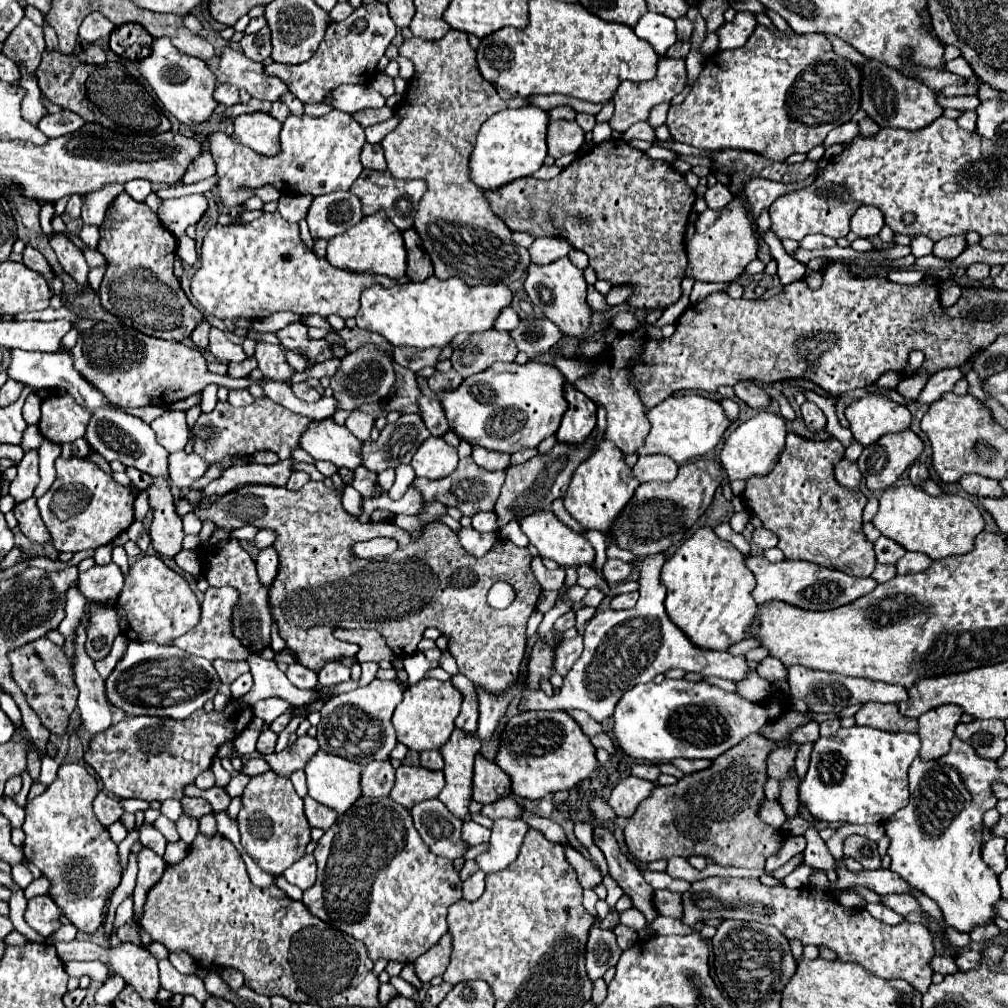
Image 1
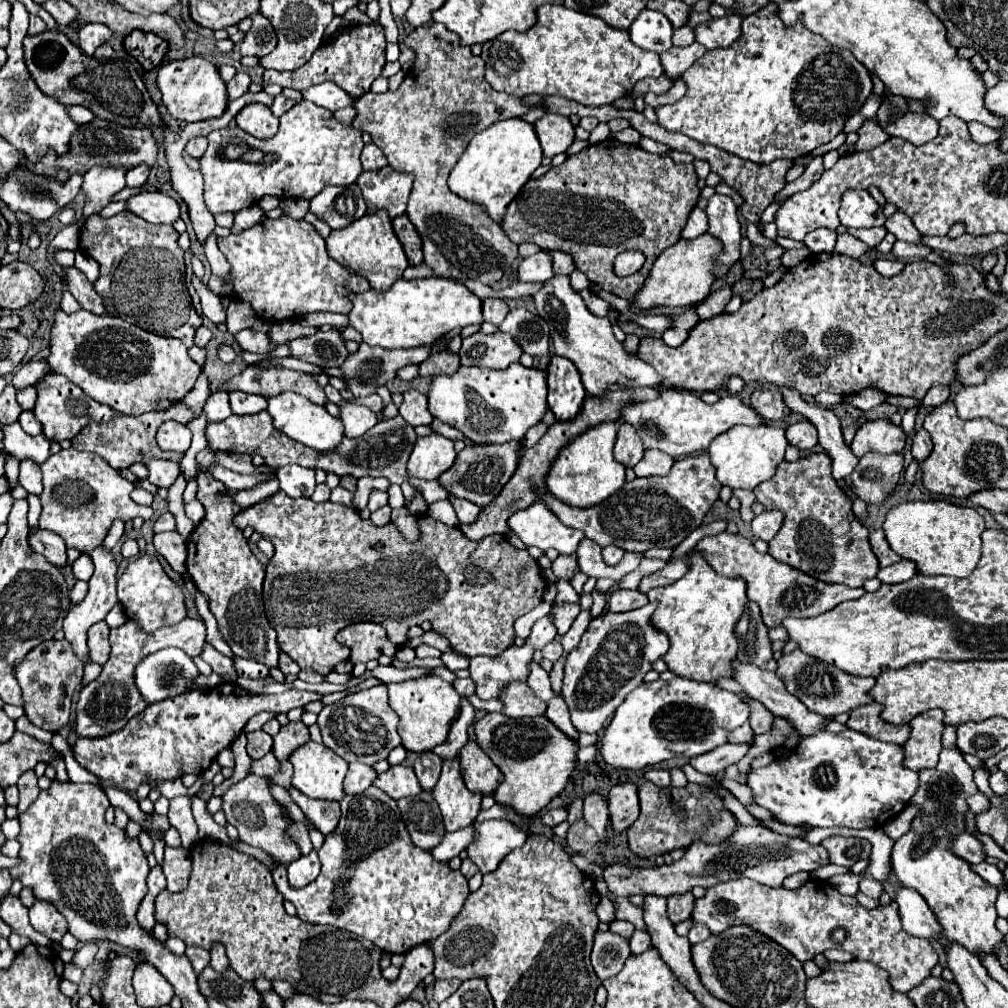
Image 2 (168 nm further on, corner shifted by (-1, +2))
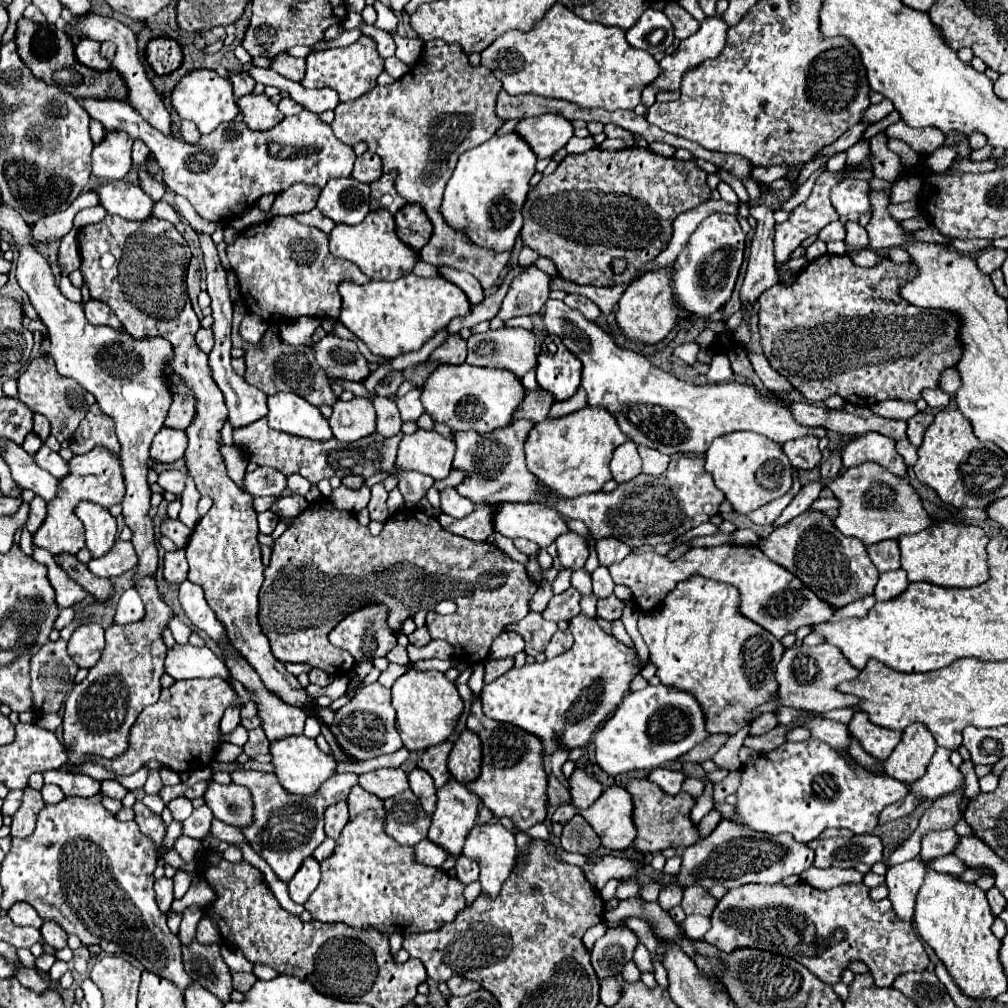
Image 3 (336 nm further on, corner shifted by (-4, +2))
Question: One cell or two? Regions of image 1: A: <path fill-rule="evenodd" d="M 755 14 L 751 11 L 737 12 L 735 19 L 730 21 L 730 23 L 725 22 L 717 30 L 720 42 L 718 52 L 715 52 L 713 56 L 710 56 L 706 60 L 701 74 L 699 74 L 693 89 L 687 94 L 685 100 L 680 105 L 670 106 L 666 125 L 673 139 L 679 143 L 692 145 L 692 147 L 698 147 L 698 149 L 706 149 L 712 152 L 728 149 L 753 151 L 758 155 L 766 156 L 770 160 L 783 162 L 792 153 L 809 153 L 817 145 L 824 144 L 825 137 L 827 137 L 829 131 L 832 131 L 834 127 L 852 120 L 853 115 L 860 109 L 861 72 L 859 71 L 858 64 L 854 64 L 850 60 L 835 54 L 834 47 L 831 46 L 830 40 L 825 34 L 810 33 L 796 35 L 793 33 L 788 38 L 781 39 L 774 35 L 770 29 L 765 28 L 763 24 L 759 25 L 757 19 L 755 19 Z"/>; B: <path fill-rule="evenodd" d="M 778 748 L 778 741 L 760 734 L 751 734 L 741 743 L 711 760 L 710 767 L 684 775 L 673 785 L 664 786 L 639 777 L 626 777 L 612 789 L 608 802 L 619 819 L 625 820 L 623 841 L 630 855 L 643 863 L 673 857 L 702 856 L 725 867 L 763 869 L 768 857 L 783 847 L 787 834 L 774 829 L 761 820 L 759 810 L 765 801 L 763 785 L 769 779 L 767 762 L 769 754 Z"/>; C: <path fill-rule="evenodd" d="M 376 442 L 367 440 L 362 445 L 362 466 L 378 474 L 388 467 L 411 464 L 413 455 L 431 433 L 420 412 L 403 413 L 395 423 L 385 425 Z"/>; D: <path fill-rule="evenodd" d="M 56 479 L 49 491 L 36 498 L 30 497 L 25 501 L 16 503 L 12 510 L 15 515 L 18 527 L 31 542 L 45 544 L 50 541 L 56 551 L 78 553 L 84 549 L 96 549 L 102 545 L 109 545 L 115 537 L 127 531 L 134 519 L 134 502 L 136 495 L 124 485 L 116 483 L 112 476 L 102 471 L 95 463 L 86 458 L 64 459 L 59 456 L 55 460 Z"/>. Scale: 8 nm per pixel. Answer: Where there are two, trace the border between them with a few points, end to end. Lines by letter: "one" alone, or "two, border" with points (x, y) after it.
A: two, border (758, 24), (741, 46), (718, 50)
B: two, border (656, 784), (647, 798), (625, 820)
C: one
D: two, border (37, 498), (36, 506), (50, 540)

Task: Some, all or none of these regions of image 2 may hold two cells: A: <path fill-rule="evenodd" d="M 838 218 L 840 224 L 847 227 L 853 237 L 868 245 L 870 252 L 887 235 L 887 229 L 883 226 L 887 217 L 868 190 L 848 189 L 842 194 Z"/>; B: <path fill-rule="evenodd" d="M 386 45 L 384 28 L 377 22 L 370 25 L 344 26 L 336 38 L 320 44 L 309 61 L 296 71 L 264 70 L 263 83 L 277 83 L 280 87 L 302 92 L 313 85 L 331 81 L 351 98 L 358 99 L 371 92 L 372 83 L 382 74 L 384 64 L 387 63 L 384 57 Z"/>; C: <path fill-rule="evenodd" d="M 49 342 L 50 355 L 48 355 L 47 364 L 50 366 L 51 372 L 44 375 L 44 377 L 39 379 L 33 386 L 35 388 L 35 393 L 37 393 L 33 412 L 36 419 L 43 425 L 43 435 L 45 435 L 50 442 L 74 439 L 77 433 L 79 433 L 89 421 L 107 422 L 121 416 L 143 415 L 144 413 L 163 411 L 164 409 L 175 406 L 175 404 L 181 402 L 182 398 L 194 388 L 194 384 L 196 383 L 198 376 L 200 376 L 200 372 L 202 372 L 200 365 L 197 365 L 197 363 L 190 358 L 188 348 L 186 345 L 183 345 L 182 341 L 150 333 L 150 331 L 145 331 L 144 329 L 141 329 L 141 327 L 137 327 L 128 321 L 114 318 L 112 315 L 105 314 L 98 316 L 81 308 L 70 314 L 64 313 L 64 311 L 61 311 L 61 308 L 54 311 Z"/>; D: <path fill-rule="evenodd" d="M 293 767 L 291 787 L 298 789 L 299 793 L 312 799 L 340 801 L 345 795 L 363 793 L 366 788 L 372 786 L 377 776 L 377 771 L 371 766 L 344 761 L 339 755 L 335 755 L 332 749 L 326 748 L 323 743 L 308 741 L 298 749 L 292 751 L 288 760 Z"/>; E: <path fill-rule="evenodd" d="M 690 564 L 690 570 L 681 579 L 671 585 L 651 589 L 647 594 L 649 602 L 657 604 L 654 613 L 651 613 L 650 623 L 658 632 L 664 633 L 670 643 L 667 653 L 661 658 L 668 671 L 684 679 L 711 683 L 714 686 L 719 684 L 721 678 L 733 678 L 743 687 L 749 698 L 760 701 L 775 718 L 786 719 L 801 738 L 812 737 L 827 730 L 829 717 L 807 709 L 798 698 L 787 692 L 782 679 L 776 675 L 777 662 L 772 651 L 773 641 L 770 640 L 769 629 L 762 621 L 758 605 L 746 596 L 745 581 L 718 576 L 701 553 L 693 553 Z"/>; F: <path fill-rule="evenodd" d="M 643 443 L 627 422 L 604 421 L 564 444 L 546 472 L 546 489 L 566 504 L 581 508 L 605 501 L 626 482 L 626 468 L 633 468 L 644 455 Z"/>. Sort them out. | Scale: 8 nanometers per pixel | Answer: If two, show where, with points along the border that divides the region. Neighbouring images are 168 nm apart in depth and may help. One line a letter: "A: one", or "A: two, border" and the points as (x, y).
A: two, border (882, 226), (871, 226), (868, 228), (851, 227), (849, 229)
B: one
C: two, border (51, 372), (64, 375), (96, 401), (107, 404), (121, 415)
D: two, border (348, 763), (342, 781), (342, 791), (345, 794)
E: two, border (774, 672), (735, 660), (732, 663), (734, 668), (733, 677)
F: two, border (620, 423), (612, 453), (614, 458), (626, 467)

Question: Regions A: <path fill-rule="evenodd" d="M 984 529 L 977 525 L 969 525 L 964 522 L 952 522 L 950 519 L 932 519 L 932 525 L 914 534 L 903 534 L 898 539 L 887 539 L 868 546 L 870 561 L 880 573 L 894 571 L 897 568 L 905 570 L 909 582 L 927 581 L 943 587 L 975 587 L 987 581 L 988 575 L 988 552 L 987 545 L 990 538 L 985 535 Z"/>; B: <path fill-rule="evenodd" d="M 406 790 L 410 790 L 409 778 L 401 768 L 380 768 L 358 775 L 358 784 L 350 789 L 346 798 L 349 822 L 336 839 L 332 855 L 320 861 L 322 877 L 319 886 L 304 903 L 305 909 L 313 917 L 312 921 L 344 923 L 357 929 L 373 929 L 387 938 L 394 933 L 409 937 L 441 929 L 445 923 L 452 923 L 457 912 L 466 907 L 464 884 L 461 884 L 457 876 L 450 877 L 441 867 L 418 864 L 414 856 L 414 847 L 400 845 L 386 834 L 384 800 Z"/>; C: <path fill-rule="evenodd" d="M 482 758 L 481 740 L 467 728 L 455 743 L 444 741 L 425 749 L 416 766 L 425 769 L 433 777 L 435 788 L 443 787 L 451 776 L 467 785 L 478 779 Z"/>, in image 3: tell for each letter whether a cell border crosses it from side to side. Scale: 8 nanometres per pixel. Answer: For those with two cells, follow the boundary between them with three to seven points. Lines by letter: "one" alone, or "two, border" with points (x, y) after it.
A: two, border (896, 539), (899, 549), (900, 567)
B: two, border (357, 784), (370, 792), (383, 800)
C: two, border (454, 743), (447, 757), (447, 768), (451, 775)

